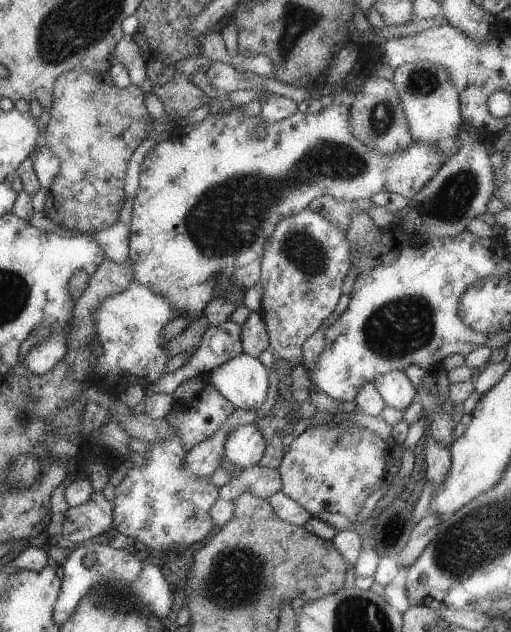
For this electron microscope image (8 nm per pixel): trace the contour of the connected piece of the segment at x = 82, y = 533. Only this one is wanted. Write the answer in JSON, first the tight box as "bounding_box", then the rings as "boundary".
{"bounding_box":[62,492,113,547],"boundary":[[[93,492],[91,500],[66,512],[62,542],[70,547],[107,533],[112,527],[113,506],[101,492]]]}

